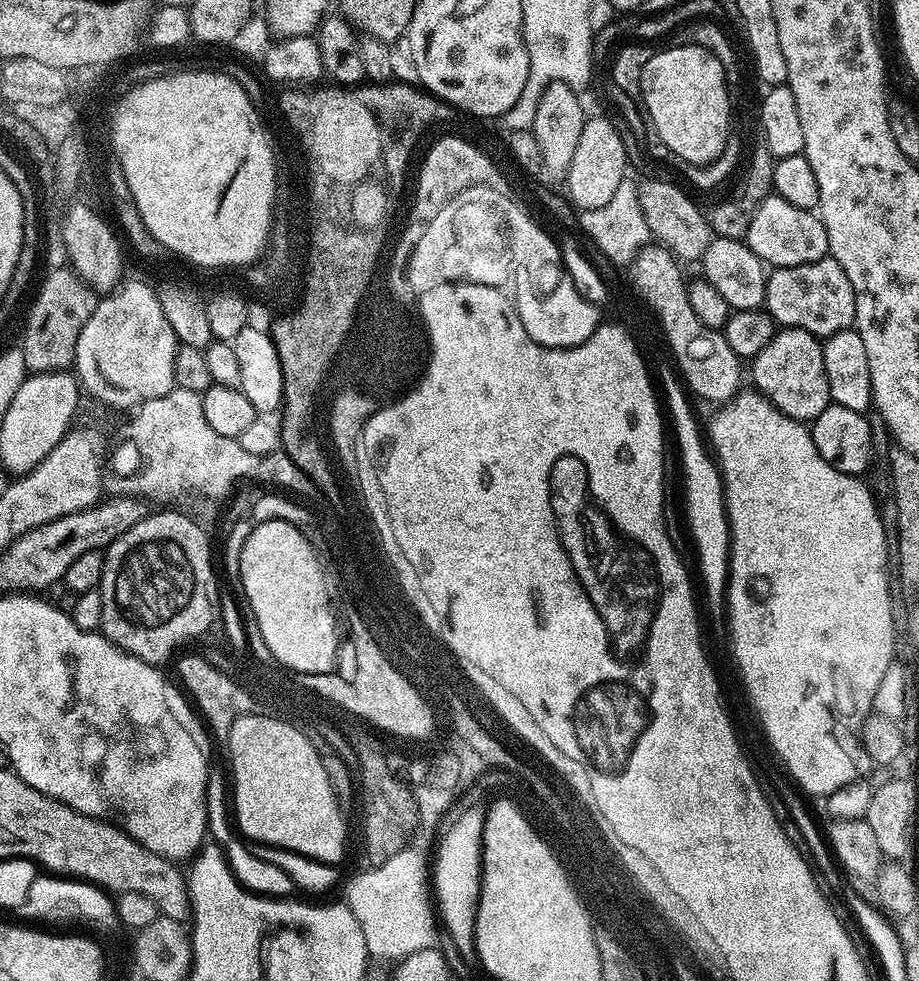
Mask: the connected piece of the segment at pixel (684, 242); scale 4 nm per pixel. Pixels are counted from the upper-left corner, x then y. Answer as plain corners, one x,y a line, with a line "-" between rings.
666,180
640,182
638,189
639,204
645,215
651,235
670,253
681,261
699,261
706,246
714,238
707,215
678,186

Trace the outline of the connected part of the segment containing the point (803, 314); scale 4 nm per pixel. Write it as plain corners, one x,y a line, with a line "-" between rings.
831,255
802,266
772,268
767,273
767,278
763,307
772,315
777,325
801,328
817,338
833,336
835,332
855,325
854,286
850,286
846,270
842,270
842,266
838,266
838,262
833,260

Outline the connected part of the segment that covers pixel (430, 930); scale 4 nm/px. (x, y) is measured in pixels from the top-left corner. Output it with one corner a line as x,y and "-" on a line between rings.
415,847
397,856
379,872
359,877
346,896
348,909
358,918
369,957
385,956
391,962
433,947
438,916
430,895
430,864

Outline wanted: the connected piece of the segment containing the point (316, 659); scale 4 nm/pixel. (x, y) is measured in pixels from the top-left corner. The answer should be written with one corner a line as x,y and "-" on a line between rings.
274,520
266,521
255,525
252,532
245,540
245,546
241,551
240,562
240,578
245,586
243,599
248,600
248,604
252,607
252,616
256,619
256,624
260,627
260,636
263,647
268,648
271,654
278,658
279,662
285,668
292,669
293,672
309,672
310,674
322,674
333,669
336,662
336,620
332,617
332,612
328,609
328,600
324,597
324,576
320,573
322,566
321,557
318,555
317,549
312,549
312,544
303,536
305,534
299,527
287,524
286,521

